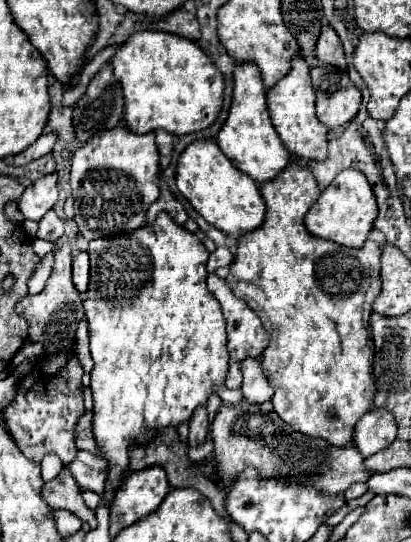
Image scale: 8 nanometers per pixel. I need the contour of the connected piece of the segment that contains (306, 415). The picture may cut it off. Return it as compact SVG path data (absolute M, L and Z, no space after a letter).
M296 162L290 164L284 172L280 172L274 180L270 180L266 184L260 184L260 192L262 192L262 198L266 202L266 220L264 220L264 224L258 230L248 232L248 234L244 234L238 240L236 258L234 258L234 264L230 266L230 274L228 274L226 282L230 286L230 290L234 292L234 296L242 298L258 314L258 318L262 320L262 324L270 330L272 340L270 340L270 346L266 348L266 352L262 354L262 368L264 368L270 384L274 386L274 398L272 398L274 412L286 424L290 424L296 432L302 432L302 434L308 434L308 436L314 436L314 438L322 438L322 440L326 440L332 446L344 448L344 446L352 444L356 422L366 412L374 410L374 388L376 388L376 384L374 384L374 370L372 370L374 368L374 358L372 358L374 356L374 342L372 342L372 336L370 336L368 318L370 318L370 304L374 302L374 298L380 292L380 254L382 254L382 246L368 240L364 244L364 248L354 250L354 248L346 248L346 246L340 246L340 244L334 244L334 242L326 242L322 238L312 236L306 230L306 226L304 226L302 220L304 220L304 214L310 210L310 206L318 200L320 188L318 188L312 172L308 168L298 166Z

